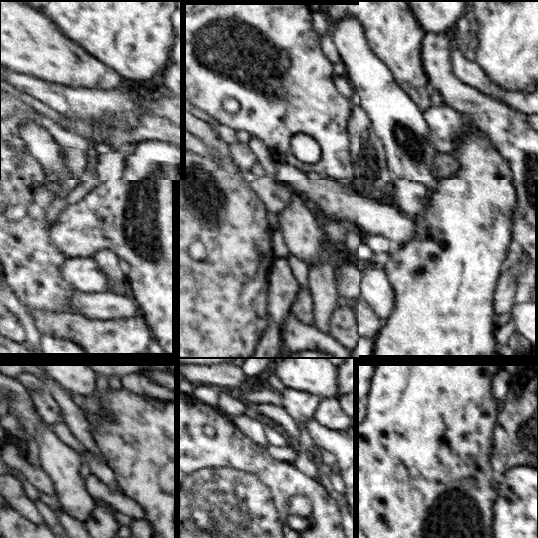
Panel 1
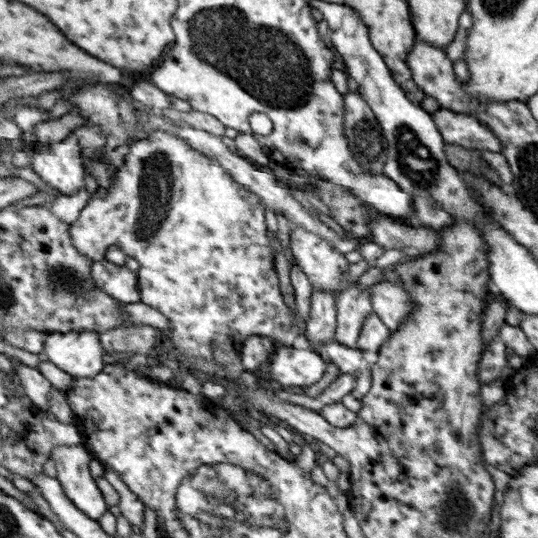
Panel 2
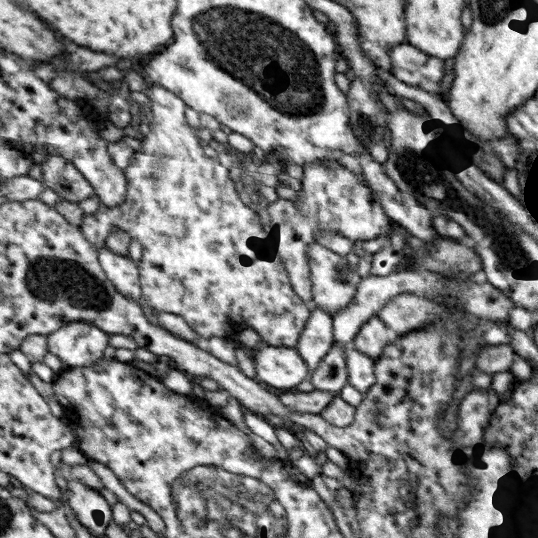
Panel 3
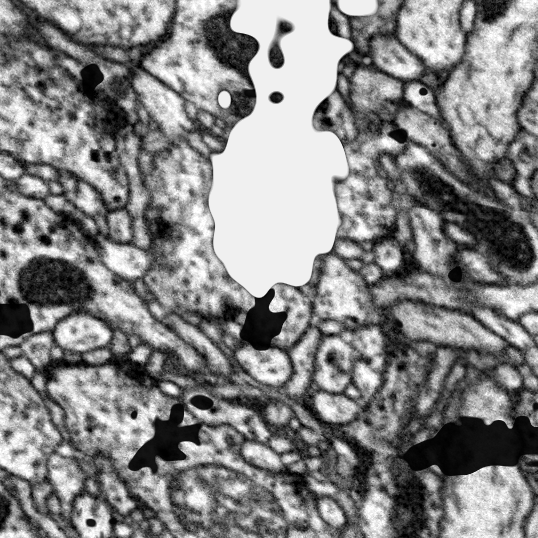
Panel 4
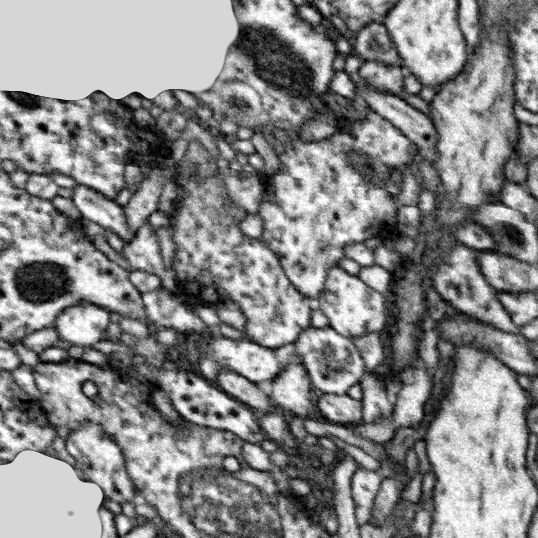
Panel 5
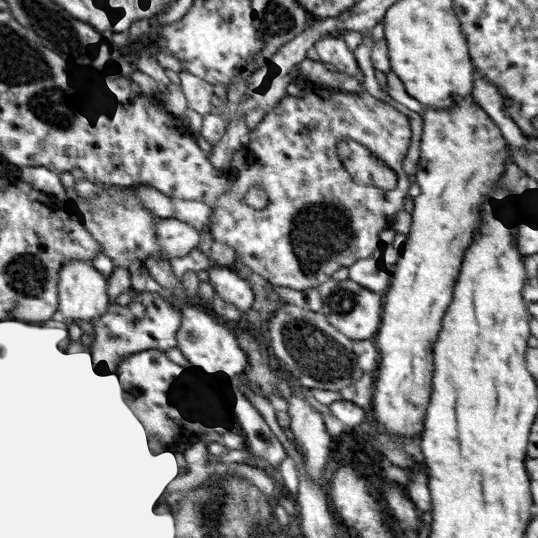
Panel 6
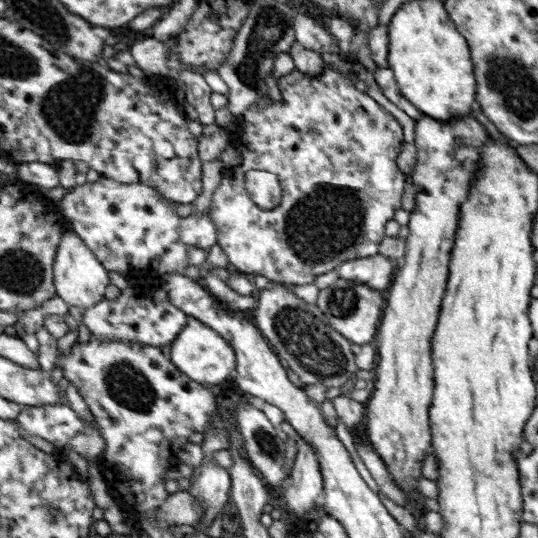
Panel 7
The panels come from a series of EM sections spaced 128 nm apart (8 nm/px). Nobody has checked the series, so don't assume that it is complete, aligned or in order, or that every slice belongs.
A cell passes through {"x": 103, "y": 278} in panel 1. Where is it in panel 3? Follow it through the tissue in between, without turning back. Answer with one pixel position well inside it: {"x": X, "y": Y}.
{"x": 125, "y": 274}

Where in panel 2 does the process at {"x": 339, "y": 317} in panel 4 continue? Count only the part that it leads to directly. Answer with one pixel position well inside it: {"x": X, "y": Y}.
{"x": 326, "y": 270}

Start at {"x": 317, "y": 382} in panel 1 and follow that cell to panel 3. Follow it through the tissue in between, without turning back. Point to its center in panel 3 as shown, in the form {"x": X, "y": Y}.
{"x": 278, "y": 367}

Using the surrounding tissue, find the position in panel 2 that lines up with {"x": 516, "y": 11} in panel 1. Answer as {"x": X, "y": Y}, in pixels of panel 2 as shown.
{"x": 517, "y": 10}

